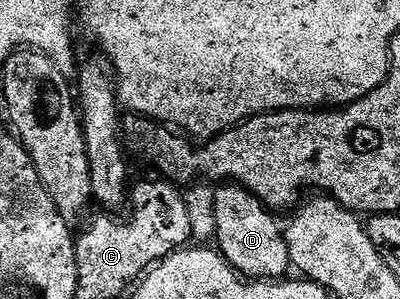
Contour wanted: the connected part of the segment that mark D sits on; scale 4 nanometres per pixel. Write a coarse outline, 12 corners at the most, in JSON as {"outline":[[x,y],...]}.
{"outline":[[238,183],[215,193],[217,248],[247,279],[292,268],[284,226]]}

